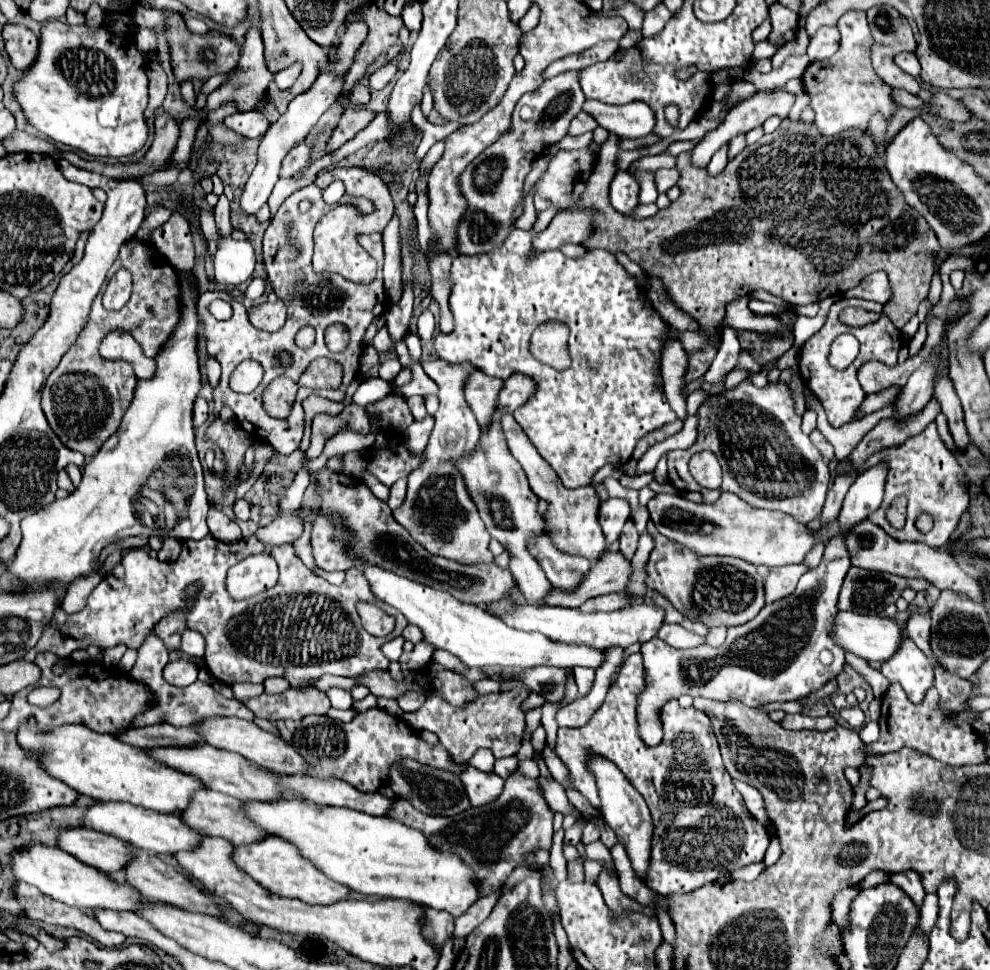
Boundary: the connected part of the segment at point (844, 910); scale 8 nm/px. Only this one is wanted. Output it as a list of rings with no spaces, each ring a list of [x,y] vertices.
[[[856,885],[842,890],[834,896],[831,904],[832,919],[841,928],[841,931],[843,928],[849,927],[848,911],[850,910],[851,899],[856,893],[859,893],[859,890],[859,885]]]

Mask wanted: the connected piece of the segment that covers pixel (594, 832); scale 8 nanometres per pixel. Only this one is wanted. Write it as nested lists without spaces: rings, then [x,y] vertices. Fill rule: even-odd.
[[[586,821],[581,842],[585,845],[600,839],[600,831],[593,822]]]

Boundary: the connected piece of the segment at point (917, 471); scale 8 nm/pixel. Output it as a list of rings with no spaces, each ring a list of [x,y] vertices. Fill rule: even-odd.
[[[931,422],[919,436],[907,438],[901,446],[891,446],[891,448],[885,448],[881,452],[871,454],[863,462],[863,466],[857,468],[857,474],[865,472],[867,468],[877,466],[879,462],[887,462],[889,474],[887,474],[887,482],[885,482],[883,504],[879,506],[877,512],[873,512],[869,516],[869,520],[873,524],[881,526],[891,538],[895,538],[899,542],[925,542],[925,544],[937,546],[937,548],[945,546],[951,532],[955,530],[961,514],[969,506],[969,480],[967,480],[963,468],[957,464],[955,456],[941,442],[935,422]],[[897,496],[905,496],[909,500],[909,504],[907,504],[907,524],[905,524],[903,530],[891,528],[889,522],[885,520],[885,510],[891,504],[891,500],[897,498]],[[921,512],[929,512],[935,518],[935,534],[921,534],[915,528],[915,518]]]

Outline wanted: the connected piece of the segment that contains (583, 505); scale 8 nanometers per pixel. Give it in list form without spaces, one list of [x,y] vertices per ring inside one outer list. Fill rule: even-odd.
[[[511,414],[503,416],[501,426],[503,426],[507,446],[513,454],[513,458],[523,466],[523,470],[529,478],[531,490],[535,492],[537,498],[543,498],[549,504],[549,508],[545,512],[545,532],[549,534],[555,548],[559,548],[559,552],[583,556],[587,560],[599,560],[601,554],[605,552],[605,538],[603,538],[603,532],[601,532],[599,520],[597,520],[599,498],[597,498],[595,490],[591,486],[575,488],[575,490],[565,488],[559,480],[559,476],[555,474],[555,470],[539,456],[535,446],[527,440],[525,432],[519,428],[519,424],[515,424],[515,418]]]

